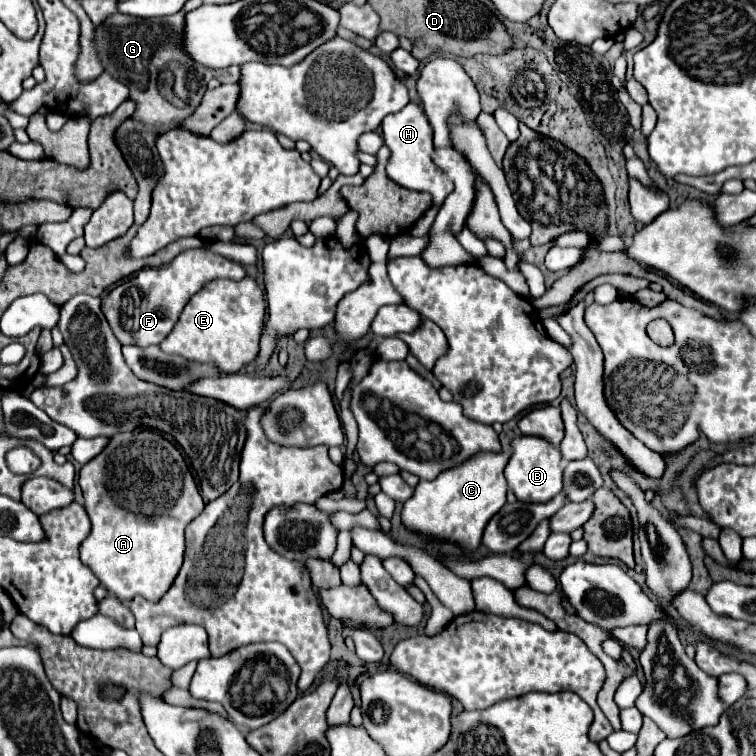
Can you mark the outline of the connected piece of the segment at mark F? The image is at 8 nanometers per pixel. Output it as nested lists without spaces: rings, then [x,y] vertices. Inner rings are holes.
[[[206,248],[184,250],[170,264],[158,268],[142,268],[134,278],[118,284],[102,298],[100,308],[104,310],[104,316],[120,344],[160,344],[172,332],[188,298],[198,292],[206,282],[214,278],[242,280],[244,276],[246,270],[242,264],[236,264],[216,252],[210,252]]]

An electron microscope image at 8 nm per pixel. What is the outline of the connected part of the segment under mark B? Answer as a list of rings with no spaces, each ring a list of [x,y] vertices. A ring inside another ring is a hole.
[[[520,436],[512,440],[512,458],[506,464],[506,482],[514,496],[524,502],[548,502],[562,490],[562,456],[558,448],[538,436]]]

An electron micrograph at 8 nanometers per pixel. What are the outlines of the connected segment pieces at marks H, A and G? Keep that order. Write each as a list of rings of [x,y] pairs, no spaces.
[[[410,102],[400,112],[388,114],[382,120],[382,134],[384,134],[386,146],[392,150],[392,158],[386,166],[388,176],[396,184],[408,190],[430,192],[434,198],[434,204],[440,206],[446,200],[446,196],[452,192],[452,176],[448,176],[448,172],[438,168],[432,160],[432,152],[436,152],[436,148],[432,142],[432,126],[424,116],[424,110],[416,102]]]
[[[152,430],[116,434],[104,452],[82,466],[78,482],[86,500],[86,512],[92,522],[92,530],[80,546],[80,560],[96,574],[100,584],[106,586],[108,592],[114,592],[120,600],[128,602],[138,594],[152,602],[160,600],[162,594],[172,586],[182,566],[184,528],[204,510],[204,500],[182,452],[170,440]]]
[[[186,12],[164,16],[164,18],[138,18],[128,14],[112,14],[106,18],[102,28],[96,28],[96,46],[100,48],[100,60],[108,74],[118,78],[130,88],[130,98],[136,100],[138,108],[130,122],[124,122],[116,132],[116,142],[138,180],[138,196],[134,200],[134,218],[136,224],[144,224],[152,204],[152,188],[156,188],[164,166],[160,164],[160,156],[156,152],[156,138],[168,130],[180,128],[182,120],[190,116],[190,110],[182,110],[166,102],[158,96],[156,74],[158,70],[166,70],[166,64],[176,64],[178,68],[198,68],[206,70],[202,64],[196,64],[192,58],[184,58],[184,50],[180,48],[184,40],[184,20]]]

